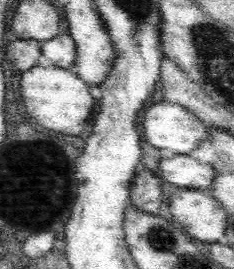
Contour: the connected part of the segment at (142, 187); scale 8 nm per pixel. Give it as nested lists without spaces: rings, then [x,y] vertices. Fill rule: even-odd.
[[[139,167],[130,190],[129,205],[143,213],[156,215],[161,199],[161,179],[155,172]]]

